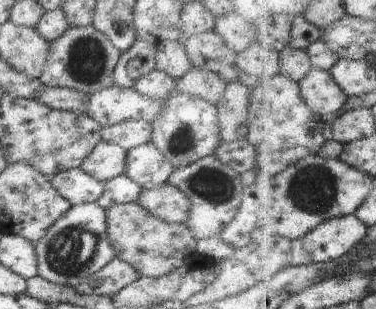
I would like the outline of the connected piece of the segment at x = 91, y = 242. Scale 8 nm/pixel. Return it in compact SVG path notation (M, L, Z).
M97 202L72 205L61 219L47 228L47 233L34 243L34 248L38 275L61 286L77 287L116 257L107 233L105 210Z

